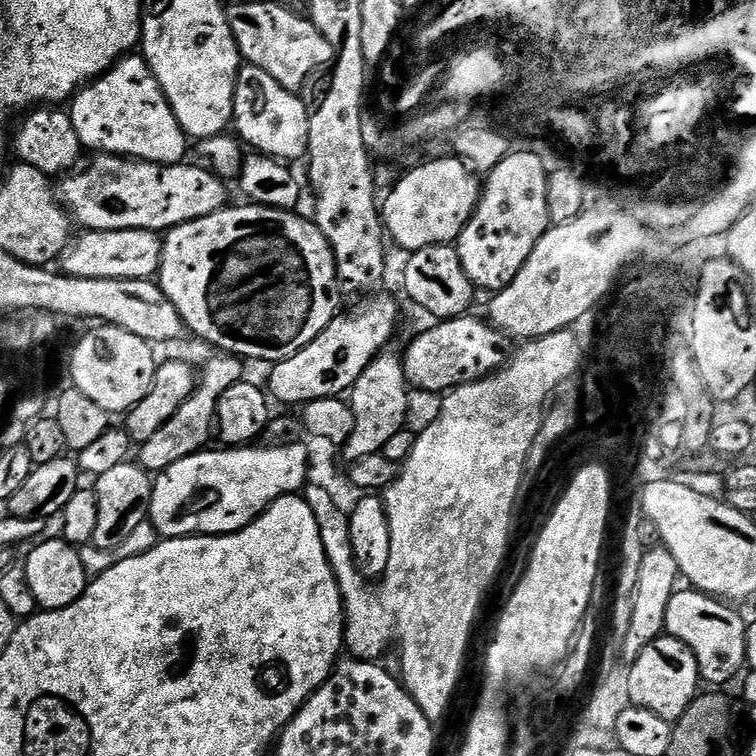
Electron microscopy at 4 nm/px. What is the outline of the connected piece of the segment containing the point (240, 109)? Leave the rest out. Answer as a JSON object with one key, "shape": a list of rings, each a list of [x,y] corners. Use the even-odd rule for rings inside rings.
{"shape":[[[251,66],[241,67],[236,76],[232,118],[235,135],[249,149],[281,162],[300,159],[303,161],[307,157],[310,123],[306,106],[297,93],[278,86],[278,82],[274,82],[274,78],[266,74],[266,70],[258,70]]]}

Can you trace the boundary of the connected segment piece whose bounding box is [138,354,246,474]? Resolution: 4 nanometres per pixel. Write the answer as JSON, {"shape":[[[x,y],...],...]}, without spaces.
{"shape":[[[216,354],[213,360],[206,361],[204,369],[199,369],[196,389],[192,391],[188,401],[174,414],[174,418],[170,418],[170,422],[166,422],[166,426],[153,434],[150,442],[139,445],[139,464],[149,472],[159,474],[165,468],[174,466],[174,462],[182,462],[182,458],[190,458],[195,452],[205,451],[209,447],[208,439],[213,439],[214,436],[214,417],[218,402],[222,394],[230,390],[230,386],[245,379],[244,367],[246,364],[241,357],[227,354]]]}

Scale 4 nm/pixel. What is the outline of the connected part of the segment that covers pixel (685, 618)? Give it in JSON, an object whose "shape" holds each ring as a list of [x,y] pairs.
{"shape":[[[678,590],[670,598],[670,606],[666,606],[664,632],[690,646],[694,658],[698,658],[700,678],[705,685],[728,686],[724,684],[741,675],[740,667],[743,669],[748,659],[748,624],[732,609],[735,607],[729,606],[723,599],[699,590],[687,591]]]}

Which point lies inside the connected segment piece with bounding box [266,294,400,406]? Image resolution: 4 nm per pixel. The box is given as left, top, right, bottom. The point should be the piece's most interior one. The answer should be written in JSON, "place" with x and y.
{"place":[325,368]}

